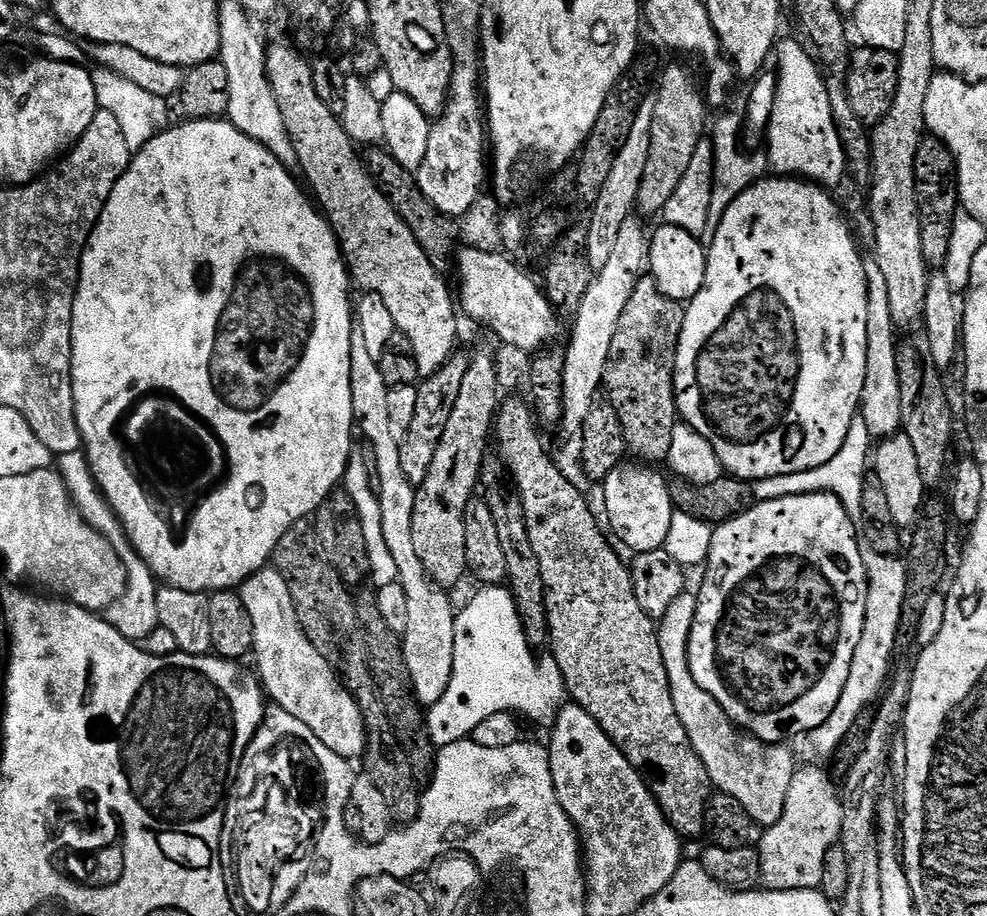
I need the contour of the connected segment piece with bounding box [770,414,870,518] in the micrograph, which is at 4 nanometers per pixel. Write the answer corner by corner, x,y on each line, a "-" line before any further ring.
858,414
852,420
850,430
846,434
846,442
842,442
842,450
838,450
838,454
834,454
834,458
830,458
830,462
826,462
814,470
774,478
770,481
770,488
772,488
772,492
770,492
771,499
777,500
787,496
801,496
807,492
828,492
831,496
837,496
840,499
849,516
858,518
862,514
864,482
866,473
870,468
870,448
868,452
868,443
870,443
868,427
863,416

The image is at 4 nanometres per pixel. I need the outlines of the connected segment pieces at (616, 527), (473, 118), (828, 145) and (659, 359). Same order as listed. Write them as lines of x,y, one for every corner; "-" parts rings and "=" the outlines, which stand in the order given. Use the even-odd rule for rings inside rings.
625,462
608,475
602,481
604,488
604,512
608,515
607,527
612,527
611,535
617,541
621,540
626,547
629,548
629,553
635,554
638,552
649,552
650,550
658,550
664,547
667,534
670,532
671,518
674,513
672,507
672,499
670,498
670,490
668,489
668,480
660,472
655,472
655,467
645,466
640,462
=
452,34
448,37
448,45
452,51
452,81
448,101
443,113
435,117
430,134
430,146
426,146
426,158
414,175
422,194
430,198
430,202
442,215
461,218
474,206
475,200
482,196
485,191
484,184
486,188
486,104
482,99
482,53
479,35
=
781,39
774,49
774,60
780,63
779,84
774,114
766,133
767,160
775,175
811,180
813,184
832,190
846,176
844,143
836,128
821,65
814,59
813,53
801,44
796,40
=
641,275
611,343
602,388
622,422
628,452
640,462
664,462
670,454
670,442
678,423
672,379
685,311
681,301
666,298
666,294
656,288
651,275

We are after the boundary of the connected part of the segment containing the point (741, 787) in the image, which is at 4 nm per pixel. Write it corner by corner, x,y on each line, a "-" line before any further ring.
686,590
658,622
660,645
662,646
662,662
666,662
666,678
670,678
670,694
674,698
674,710
678,710
678,718
682,718
682,726
686,726
686,734
706,770
710,774
713,785
723,795
742,802
746,814
750,814
753,825
761,829
769,828
778,818
782,818
782,810
786,810
786,793
790,791
790,778
794,778
798,761
792,757
791,747
784,744
764,744
754,736
739,729
732,719
724,713
722,706
706,690
694,682
694,674
690,674
690,658
688,643
690,630
694,626
694,616
698,610
697,593

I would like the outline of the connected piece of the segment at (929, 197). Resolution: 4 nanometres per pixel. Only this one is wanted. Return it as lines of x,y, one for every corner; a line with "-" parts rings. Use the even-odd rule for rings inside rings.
925,135
916,155
916,201
922,230
922,254
929,269
943,269
950,254
950,236
960,208
960,175
956,156
936,136

